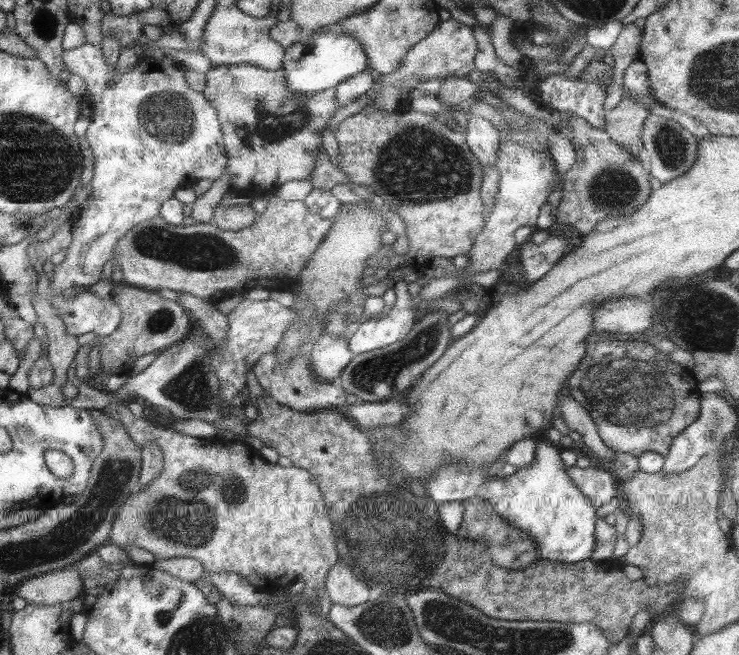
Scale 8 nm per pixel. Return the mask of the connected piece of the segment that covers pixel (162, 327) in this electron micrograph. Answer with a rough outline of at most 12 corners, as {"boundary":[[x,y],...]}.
{"boundary":[[115,284],[121,310],[111,334],[94,341],[99,372],[129,376],[137,358],[177,343],[191,317],[157,292]]}

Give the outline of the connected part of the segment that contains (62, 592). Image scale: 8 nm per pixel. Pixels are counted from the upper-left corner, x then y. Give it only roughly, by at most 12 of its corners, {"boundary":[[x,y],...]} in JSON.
{"boundary":[[75,568],[25,579],[15,588],[25,603],[68,603],[82,589]]}

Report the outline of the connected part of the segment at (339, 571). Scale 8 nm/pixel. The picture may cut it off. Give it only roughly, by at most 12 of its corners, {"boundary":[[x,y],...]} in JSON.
{"boundary":[[343,560],[327,571],[324,587],[332,604],[369,601],[370,588]]}

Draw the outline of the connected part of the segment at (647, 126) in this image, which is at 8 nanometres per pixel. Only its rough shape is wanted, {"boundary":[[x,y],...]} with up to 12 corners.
{"boundary":[[649,114],[639,139],[658,184],[681,176],[698,139]]}

